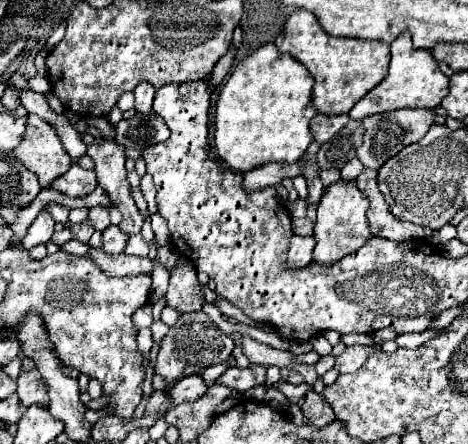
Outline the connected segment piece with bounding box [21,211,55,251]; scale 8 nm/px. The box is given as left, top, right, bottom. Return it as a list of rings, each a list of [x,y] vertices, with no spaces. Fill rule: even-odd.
[[[41,211],[37,219],[31,223],[31,227],[27,229],[27,235],[21,241],[21,247],[29,251],[35,245],[45,245],[53,235],[53,225],[55,225],[53,217],[47,211]]]

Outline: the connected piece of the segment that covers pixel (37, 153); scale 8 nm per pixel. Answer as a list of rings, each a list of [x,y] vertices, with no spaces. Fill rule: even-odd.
[[[29,115],[25,137],[13,153],[39,177],[41,187],[49,187],[71,167],[71,157],[65,153],[55,129],[37,115]]]

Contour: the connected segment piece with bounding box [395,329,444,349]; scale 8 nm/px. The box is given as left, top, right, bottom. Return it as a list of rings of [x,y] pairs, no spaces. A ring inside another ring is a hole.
[[[427,329],[421,333],[406,333],[398,335],[395,342],[399,347],[415,349],[423,343],[440,335],[444,330]]]

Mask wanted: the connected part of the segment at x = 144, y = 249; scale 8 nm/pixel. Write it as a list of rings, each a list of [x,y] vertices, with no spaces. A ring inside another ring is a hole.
[[[139,233],[129,237],[124,252],[128,255],[141,255],[141,257],[147,257],[147,255],[149,255],[149,245],[145,243],[143,237],[141,237]]]

